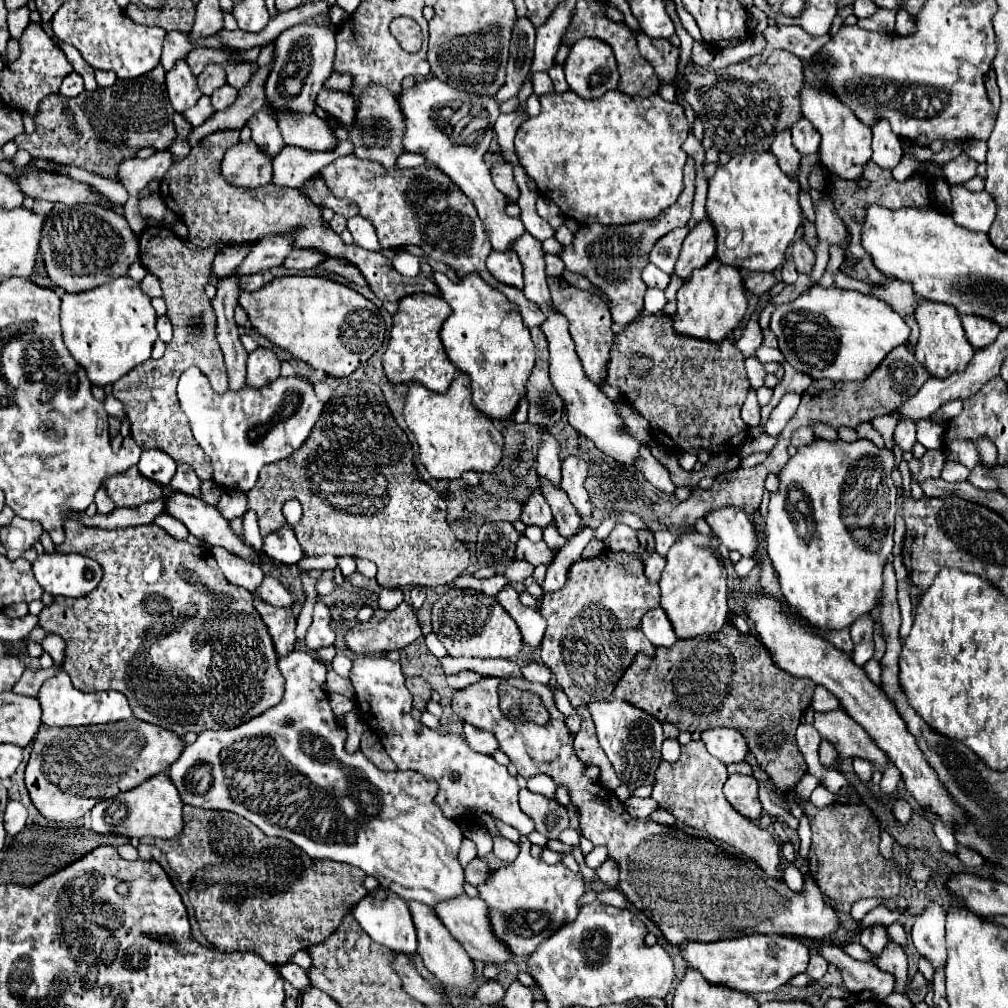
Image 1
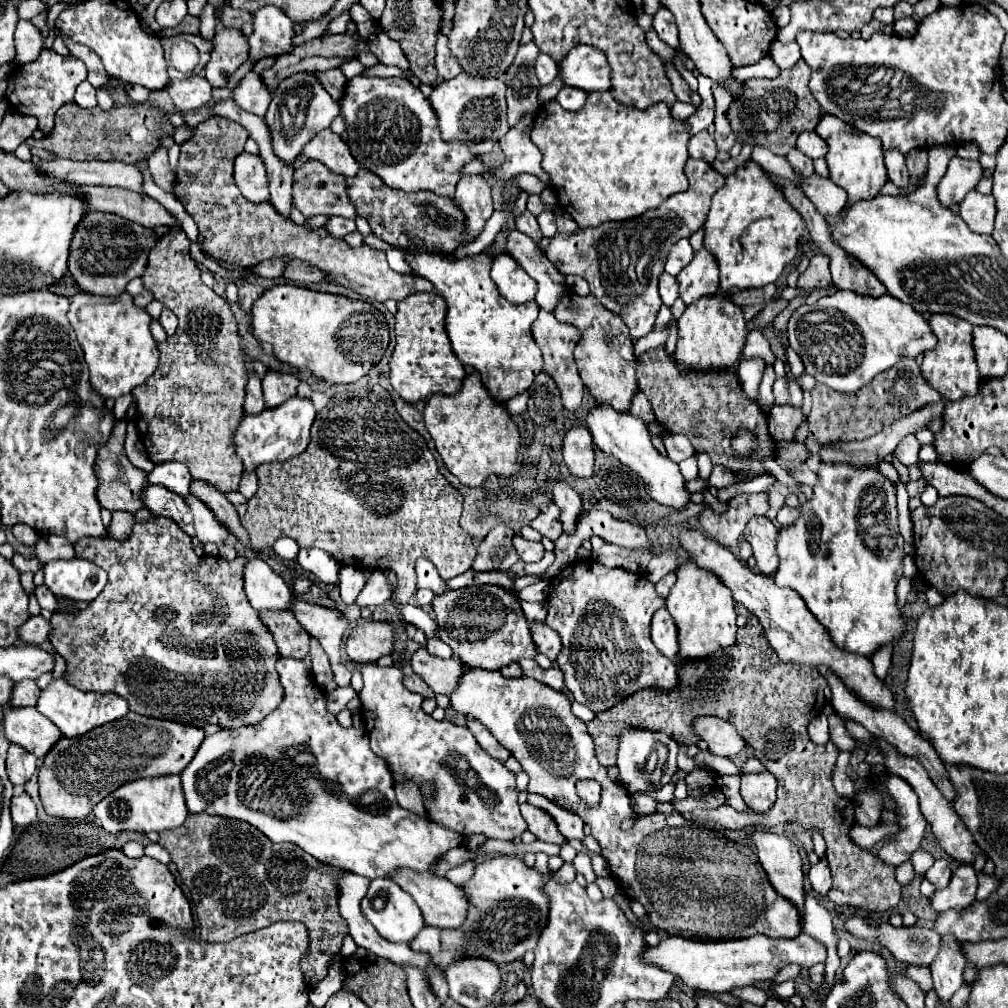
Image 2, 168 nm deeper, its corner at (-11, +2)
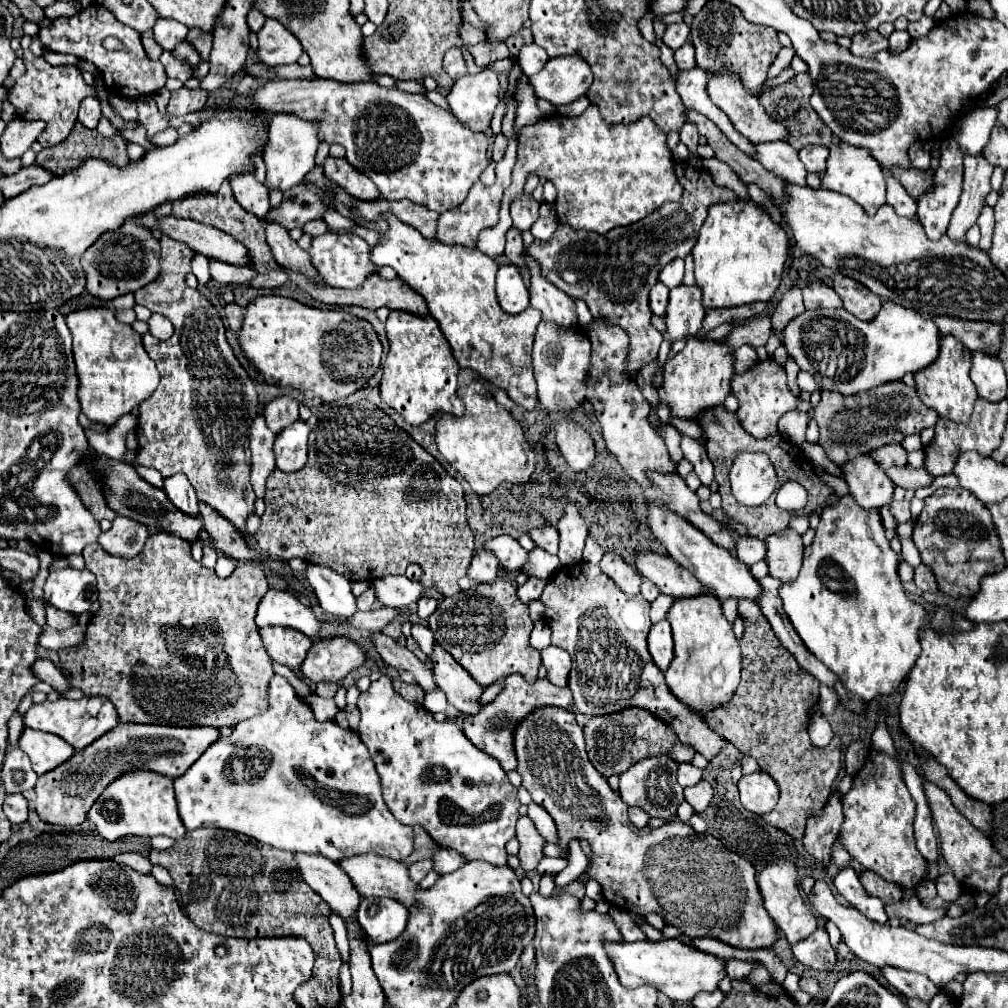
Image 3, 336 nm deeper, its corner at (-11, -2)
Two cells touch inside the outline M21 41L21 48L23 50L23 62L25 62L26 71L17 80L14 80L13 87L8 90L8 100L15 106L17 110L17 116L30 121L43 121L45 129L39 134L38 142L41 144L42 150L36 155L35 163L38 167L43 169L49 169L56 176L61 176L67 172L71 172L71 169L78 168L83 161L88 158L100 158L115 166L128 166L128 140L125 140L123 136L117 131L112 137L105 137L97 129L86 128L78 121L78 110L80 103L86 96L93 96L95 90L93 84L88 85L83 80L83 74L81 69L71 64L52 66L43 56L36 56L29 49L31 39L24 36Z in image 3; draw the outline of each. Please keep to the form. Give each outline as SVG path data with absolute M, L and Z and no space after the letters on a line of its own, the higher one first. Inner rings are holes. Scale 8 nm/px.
M24 36L20 41L24 53L22 60L27 68L8 90L8 100L15 106L18 117L30 121L43 121L45 129L39 134L38 142L42 148L49 148L67 139L67 135L78 121L80 103L86 96L93 96L96 91L93 84L85 83L79 67L71 64L52 66L43 56L36 56L31 52L30 37Z
M76 121L71 133L67 135L67 139L55 146L42 148L36 155L35 163L38 164L38 167L51 170L56 176L71 172L71 169L78 168L88 158L100 158L107 163L115 164L115 166L128 166L130 161L128 156L129 143L118 131L112 137L105 137L99 134L97 129L86 128L79 121Z

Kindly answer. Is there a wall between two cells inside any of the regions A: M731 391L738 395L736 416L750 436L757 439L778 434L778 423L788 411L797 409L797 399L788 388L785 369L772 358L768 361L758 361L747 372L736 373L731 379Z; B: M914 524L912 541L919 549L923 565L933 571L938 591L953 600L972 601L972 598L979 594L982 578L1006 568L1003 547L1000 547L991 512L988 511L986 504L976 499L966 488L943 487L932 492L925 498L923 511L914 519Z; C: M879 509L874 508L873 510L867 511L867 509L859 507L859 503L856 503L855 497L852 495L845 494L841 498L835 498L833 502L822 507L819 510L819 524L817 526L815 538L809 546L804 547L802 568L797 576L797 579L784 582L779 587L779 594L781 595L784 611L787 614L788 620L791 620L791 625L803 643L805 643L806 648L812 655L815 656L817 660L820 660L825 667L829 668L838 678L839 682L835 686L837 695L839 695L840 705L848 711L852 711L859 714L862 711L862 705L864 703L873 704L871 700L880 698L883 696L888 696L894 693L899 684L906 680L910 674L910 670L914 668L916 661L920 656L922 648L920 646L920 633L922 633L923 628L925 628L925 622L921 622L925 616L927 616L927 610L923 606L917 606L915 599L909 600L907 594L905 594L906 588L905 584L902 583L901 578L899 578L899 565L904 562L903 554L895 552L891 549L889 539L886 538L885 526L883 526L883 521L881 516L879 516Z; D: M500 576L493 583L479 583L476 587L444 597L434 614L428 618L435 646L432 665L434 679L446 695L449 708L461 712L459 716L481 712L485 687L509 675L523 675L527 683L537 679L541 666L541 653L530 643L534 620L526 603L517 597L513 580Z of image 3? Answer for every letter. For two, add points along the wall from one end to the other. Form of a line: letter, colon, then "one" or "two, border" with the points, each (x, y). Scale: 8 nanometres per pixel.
A: one
B: one
C: one
D: two, border (435, 643), (460, 663), (484, 687)

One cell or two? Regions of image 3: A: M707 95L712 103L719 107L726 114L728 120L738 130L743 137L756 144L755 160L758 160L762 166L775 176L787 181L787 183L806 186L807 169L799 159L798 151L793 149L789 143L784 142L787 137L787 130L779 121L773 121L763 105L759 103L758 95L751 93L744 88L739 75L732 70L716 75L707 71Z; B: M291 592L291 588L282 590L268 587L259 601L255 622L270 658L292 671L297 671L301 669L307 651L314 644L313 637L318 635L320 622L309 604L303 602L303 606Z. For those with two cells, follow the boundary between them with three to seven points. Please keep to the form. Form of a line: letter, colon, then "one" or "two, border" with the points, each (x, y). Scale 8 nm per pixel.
A: two, border (783, 141), (773, 140), (756, 144)
B: two, border (258, 629), (269, 624), (280, 625), (292, 627), (312, 638)

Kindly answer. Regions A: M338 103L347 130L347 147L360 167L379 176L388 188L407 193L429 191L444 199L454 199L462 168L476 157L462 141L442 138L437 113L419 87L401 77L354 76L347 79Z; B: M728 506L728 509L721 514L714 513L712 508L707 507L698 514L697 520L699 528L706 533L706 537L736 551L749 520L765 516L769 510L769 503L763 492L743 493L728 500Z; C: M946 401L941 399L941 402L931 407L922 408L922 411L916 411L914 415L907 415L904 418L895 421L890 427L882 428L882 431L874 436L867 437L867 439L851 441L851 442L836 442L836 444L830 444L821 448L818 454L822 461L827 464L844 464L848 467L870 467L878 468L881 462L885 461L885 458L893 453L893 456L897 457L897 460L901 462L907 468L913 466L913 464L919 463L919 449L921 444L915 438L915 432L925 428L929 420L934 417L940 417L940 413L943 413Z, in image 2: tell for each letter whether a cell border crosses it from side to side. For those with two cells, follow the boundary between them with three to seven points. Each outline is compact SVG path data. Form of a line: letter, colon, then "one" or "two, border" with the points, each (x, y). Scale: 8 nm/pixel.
A: one
B: one
C: two, border (913, 434), (905, 435), (898, 442), (893, 452)

